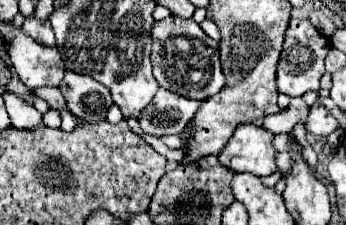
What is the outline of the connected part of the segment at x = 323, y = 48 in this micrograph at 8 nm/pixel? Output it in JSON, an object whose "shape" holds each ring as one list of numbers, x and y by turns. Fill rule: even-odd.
{"shape":[[292,18,286,30,282,58,278,62,278,90,286,96,302,96,308,90,320,90,320,78,324,74,324,58,328,54,328,38,324,38,310,20]]}

